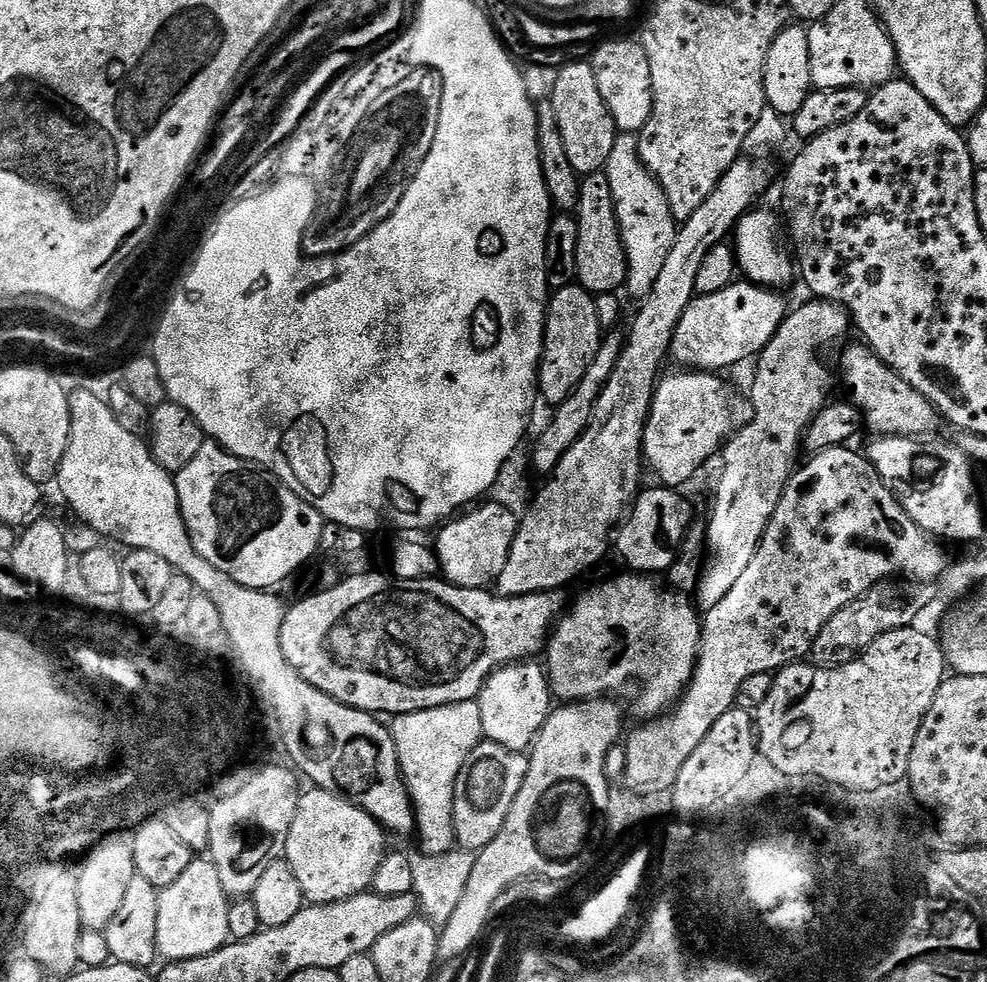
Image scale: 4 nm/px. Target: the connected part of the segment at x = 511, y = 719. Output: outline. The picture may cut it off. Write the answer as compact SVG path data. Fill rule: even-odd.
M513 662L496 669L480 688L478 703L482 716L483 739L515 752L531 749L540 727L554 708L554 697L548 687L546 672L536 662Z

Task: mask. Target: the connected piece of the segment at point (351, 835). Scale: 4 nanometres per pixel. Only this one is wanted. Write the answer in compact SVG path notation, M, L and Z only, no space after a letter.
M313 787L312 792L304 792L296 803L296 813L292 818L286 835L283 837L283 859L287 860L290 870L294 870L294 878L298 878L298 886L304 891L304 899L308 904L329 904L335 900L346 898L365 891L372 883L372 876L376 873L376 865L385 855L385 829L380 823L366 814L357 804L344 799L343 795L335 791Z

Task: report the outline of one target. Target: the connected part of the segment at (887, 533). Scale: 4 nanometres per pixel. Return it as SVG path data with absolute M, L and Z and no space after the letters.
M837 446L809 455L809 460L804 465L801 463L789 476L778 510L774 510L774 518L770 518L770 526L760 539L754 558L750 558L750 566L746 566L738 582L730 586L730 594L726 594L718 606L703 613L700 653L696 656L692 680L683 695L667 714L641 723L644 725L634 729L628 736L628 744L623 745L626 766L622 784L625 789L640 794L672 789L682 766L686 766L686 758L698 750L714 722L734 707L742 682L754 674L775 673L807 657L822 626L826 626L842 606L883 585L883 580L890 579L895 572L901 572L912 580L936 582L941 579L946 569L944 552L939 548L941 545L923 532L906 510L902 510L892 491L872 469L872 463L861 453L859 456L850 449Z

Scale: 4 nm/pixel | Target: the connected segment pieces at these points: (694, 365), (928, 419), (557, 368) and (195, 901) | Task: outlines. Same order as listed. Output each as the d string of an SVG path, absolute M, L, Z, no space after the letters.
M734 282L718 294L696 296L686 306L678 330L674 330L671 359L688 370L703 370L713 374L719 368L732 368L743 360L751 361L778 330L786 315L779 291L751 282Z
M863 342L850 345L844 352L844 384L852 395L849 396L851 403L862 413L863 427L865 424L876 436L923 436L935 429L932 427L938 421L938 413L932 403L918 394L918 390L914 390L914 386L910 386L910 382L906 382L894 369L886 366L886 362L879 360L875 352Z
M575 282L557 288L548 301L548 317L544 323L544 349L538 374L538 396L549 406L566 402L570 394L582 382L594 354L602 343L602 329L598 322L596 297Z
M193 858L165 888L156 893L156 955L161 961L175 962L214 954L229 943L230 897L222 886L218 870L208 858Z

